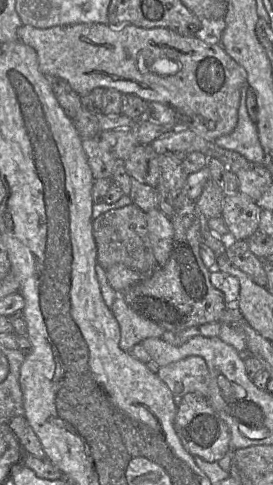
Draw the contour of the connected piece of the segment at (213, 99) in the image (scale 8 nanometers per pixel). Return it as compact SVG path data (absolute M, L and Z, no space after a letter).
M79 23L65 26L54 26L50 28L36 28L31 25L21 25L17 29L19 40L32 47L38 57L40 71L47 77L60 77L67 81L71 88L80 96L86 95L95 88L114 89L122 94L133 94L146 102L158 102L173 110L178 121L179 128L188 128L207 141L214 142L218 137L230 134L238 122L238 110L240 104L240 93L242 87L247 83L245 70L236 63L215 41L207 41L205 36L182 36L172 30L165 28L140 28L131 24L121 27L111 27L99 23Z

